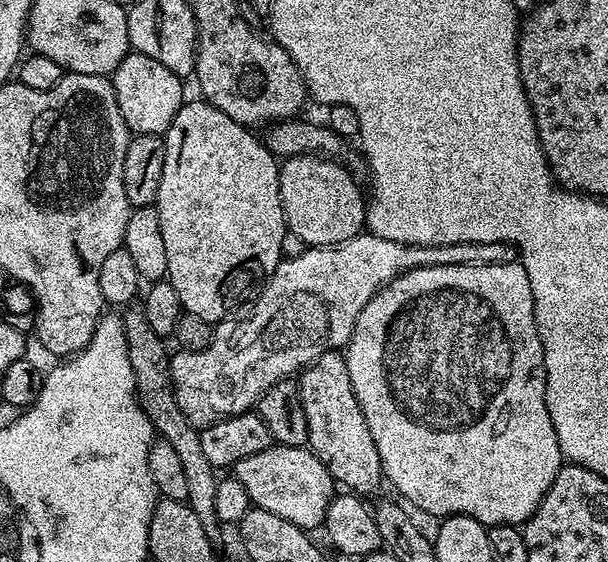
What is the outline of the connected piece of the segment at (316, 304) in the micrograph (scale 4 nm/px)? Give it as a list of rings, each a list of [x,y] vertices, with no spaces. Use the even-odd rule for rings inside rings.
[[[362,232],[338,246],[306,248],[301,255],[282,260],[264,279],[265,287],[257,298],[257,311],[246,318],[230,316],[214,325],[211,344],[202,350],[181,350],[169,360],[169,381],[173,383],[175,400],[183,408],[183,416],[198,428],[209,426],[236,414],[250,413],[257,401],[276,382],[292,379],[328,350],[340,351],[349,345],[351,332],[359,312],[367,308],[367,300],[392,278],[414,270],[417,266],[494,266],[518,261],[519,254],[508,242],[455,243],[446,246],[404,246],[393,240]]]

